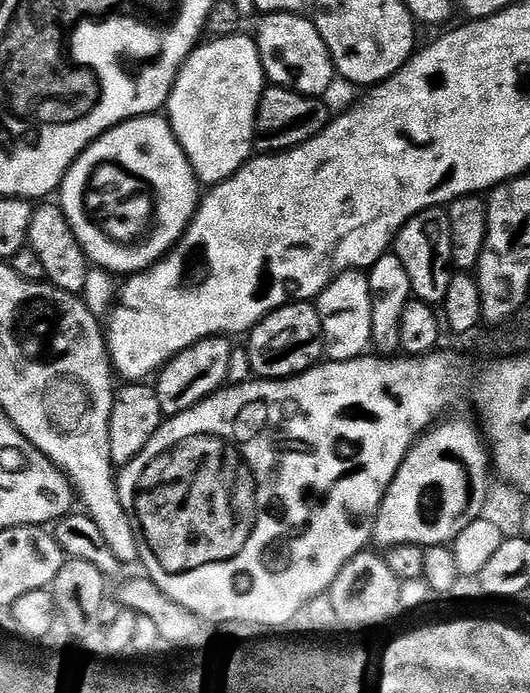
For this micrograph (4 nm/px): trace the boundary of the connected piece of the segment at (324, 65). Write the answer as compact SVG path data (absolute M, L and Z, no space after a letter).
M270 12L263 17L260 33L254 39L264 67L265 77L273 85L289 88L307 96L323 97L334 80L332 55L322 34L316 29L315 19L299 12Z

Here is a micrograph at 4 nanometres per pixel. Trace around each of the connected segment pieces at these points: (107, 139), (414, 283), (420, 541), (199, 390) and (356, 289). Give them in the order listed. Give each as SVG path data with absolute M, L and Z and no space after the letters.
M153 114L150 116L136 116L132 120L126 120L122 124L117 124L115 128L111 128L110 131L105 132L103 136L99 136L92 144L88 145L86 151L80 154L80 157L75 160L70 166L68 173L71 174L70 182L72 188L72 194L66 192L66 198L58 198L59 204L66 204L65 212L70 212L71 216L74 216L74 208L78 208L78 216L84 216L88 218L88 222L108 240L116 246L116 256L118 256L118 248L124 248L122 250L122 258L130 258L132 264L108 264L106 266L112 266L112 274L115 274L117 270L128 270L128 277L136 275L138 272L145 272L147 268L151 268L153 264L163 260L176 244L184 236L184 231L190 226L190 222L196 216L196 209L200 207L202 199L202 185L196 178L196 172L192 169L192 163L188 160L188 156L182 150L182 146L177 142L176 135L172 133L172 126L168 123L167 119L163 115Z
M443 207L428 208L407 220L396 235L394 254L402 262L402 266L406 266L406 274L410 274L413 297L423 304L443 305L446 290L450 290L450 278L454 274L450 218L447 211Z
M447 420L429 428L412 445L398 474L390 482L376 512L376 519L372 521L372 535L375 543L381 544L381 549L397 548L403 544L416 544L423 549L448 546L462 534L466 526L482 516L490 487L490 449L475 423Z
M211 336L208 340L200 340L194 346L182 350L160 369L154 387L165 417L177 416L198 406L198 402L210 398L228 384L233 347L233 341L229 337Z
M360 270L341 272L332 279L330 286L317 296L315 306L320 311L324 331L324 356L329 361L346 362L365 355L372 343L372 299L370 282Z

